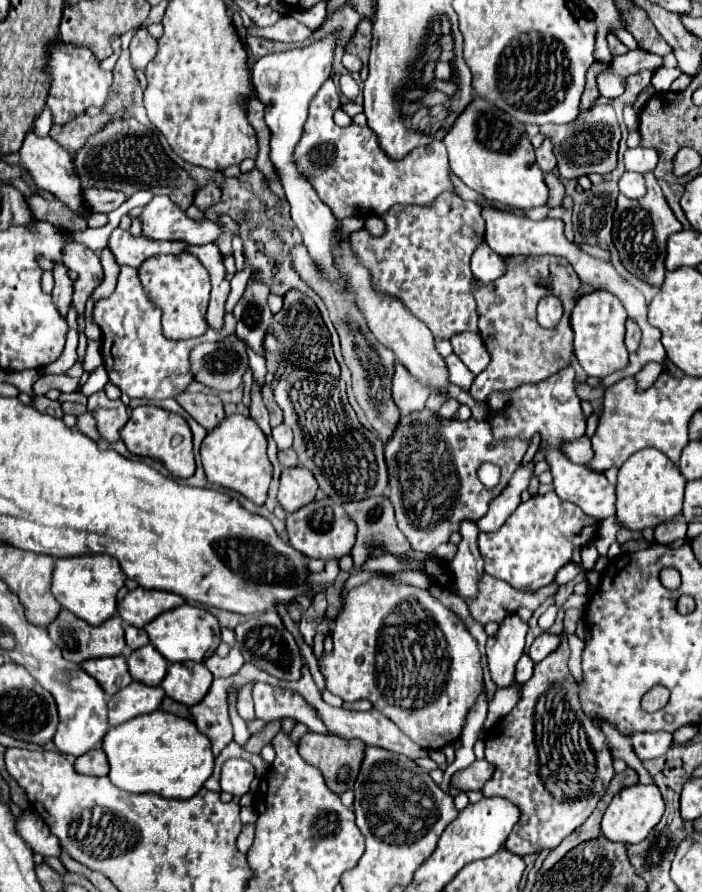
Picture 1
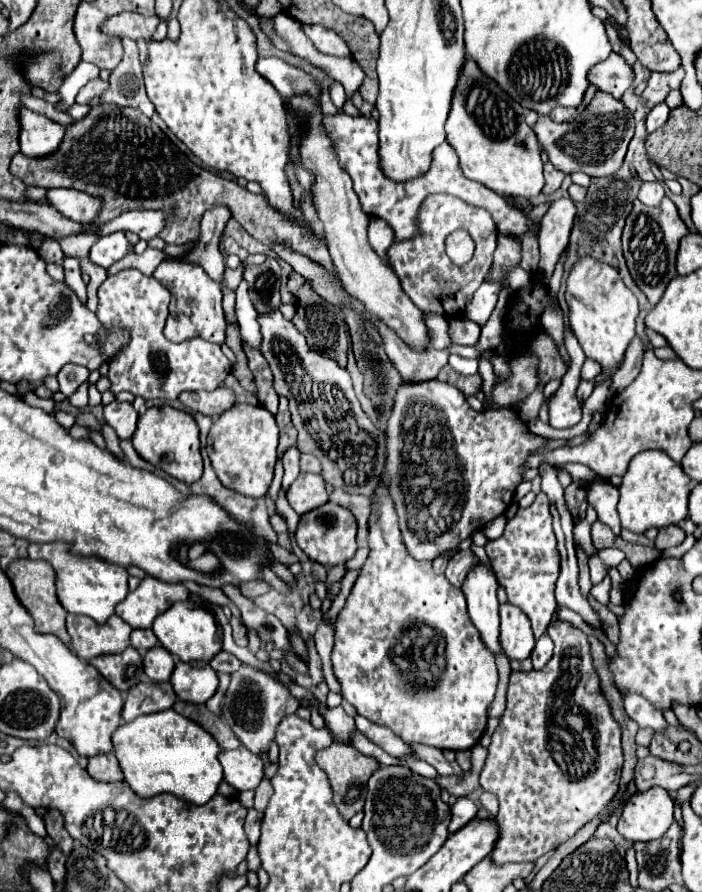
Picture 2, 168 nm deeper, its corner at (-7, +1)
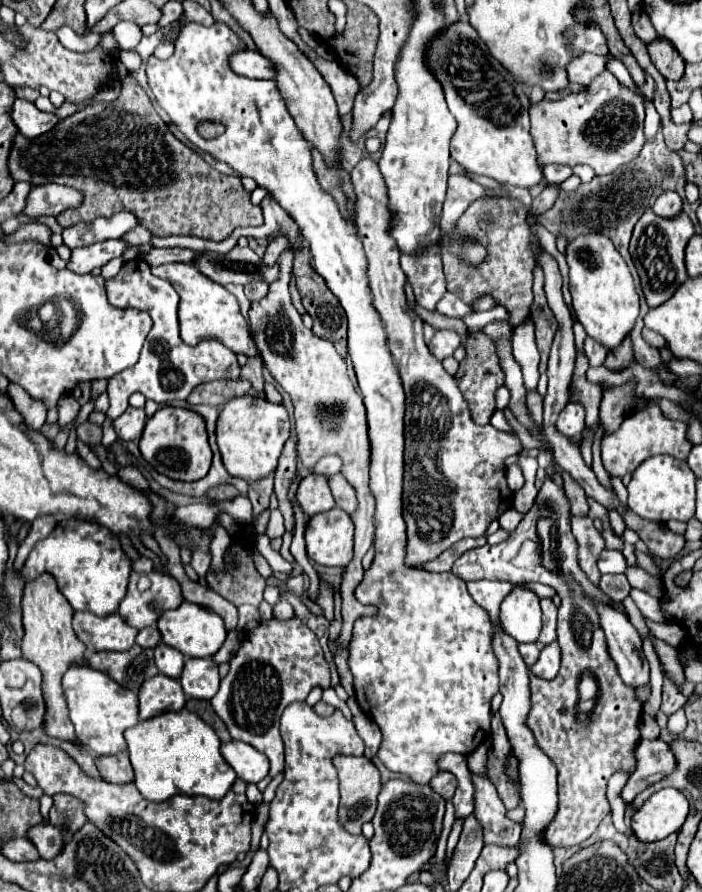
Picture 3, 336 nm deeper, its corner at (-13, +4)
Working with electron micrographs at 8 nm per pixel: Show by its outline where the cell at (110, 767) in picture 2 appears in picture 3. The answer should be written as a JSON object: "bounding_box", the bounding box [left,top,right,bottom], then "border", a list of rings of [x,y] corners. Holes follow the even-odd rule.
{"bounding_box":[94,751,134,783],"border":[[[126,751],[110,757],[96,757],[94,763],[100,771],[100,777],[108,783],[128,783],[134,779],[134,771]]]}

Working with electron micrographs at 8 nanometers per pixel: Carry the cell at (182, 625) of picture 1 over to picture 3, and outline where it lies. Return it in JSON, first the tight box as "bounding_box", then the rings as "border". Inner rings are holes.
{"bounding_box":[158,601,226,657],"border":[[[184,601],[178,609],[170,609],[166,613],[162,613],[162,617],[158,619],[158,629],[162,633],[162,641],[174,649],[178,649],[180,653],[188,655],[188,657],[212,657],[224,643],[226,639],[226,627],[220,615],[216,615],[214,611]]]}

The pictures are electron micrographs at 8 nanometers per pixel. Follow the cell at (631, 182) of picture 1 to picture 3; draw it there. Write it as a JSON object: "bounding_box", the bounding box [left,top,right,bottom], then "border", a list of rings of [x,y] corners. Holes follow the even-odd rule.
{"bounding_box":[652,191,682,217],"border":[[[662,191],[652,209],[660,217],[674,217],[682,211],[682,199],[676,191]]]}

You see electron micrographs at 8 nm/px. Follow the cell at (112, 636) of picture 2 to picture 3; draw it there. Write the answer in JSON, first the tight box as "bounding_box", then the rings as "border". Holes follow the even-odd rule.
{"bounding_box":[72,613,136,651],"border":[[[74,613],[72,627],[88,651],[126,651],[134,645],[136,629],[126,625],[118,613],[96,617],[94,613]]]}

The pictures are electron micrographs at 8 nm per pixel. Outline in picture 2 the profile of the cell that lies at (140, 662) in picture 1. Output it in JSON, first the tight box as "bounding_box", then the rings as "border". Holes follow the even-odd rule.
{"bounding_box":[144,646,176,682],"border":[[[160,646],[148,650],[144,656],[144,672],[152,682],[168,682],[172,676],[174,664],[176,664],[174,656]]]}

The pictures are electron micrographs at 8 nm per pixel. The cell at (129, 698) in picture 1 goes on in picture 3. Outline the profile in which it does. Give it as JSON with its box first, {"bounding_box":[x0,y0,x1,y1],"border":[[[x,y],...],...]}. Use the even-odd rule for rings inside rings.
{"bounding_box":[138,675,186,719],"border":[[[156,675],[138,691],[140,719],[156,717],[164,711],[180,711],[186,703],[182,685],[166,675]]]}

